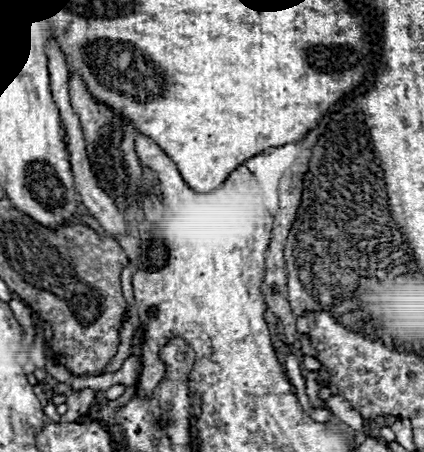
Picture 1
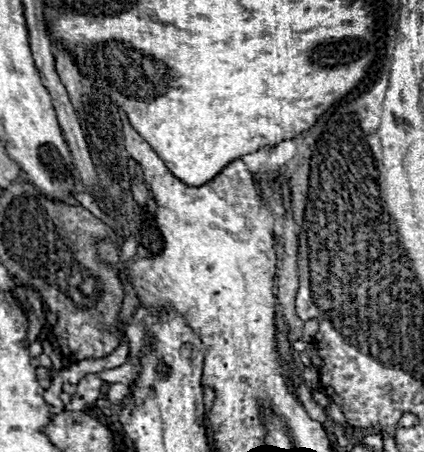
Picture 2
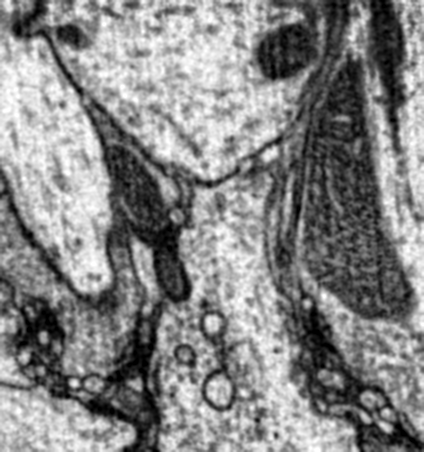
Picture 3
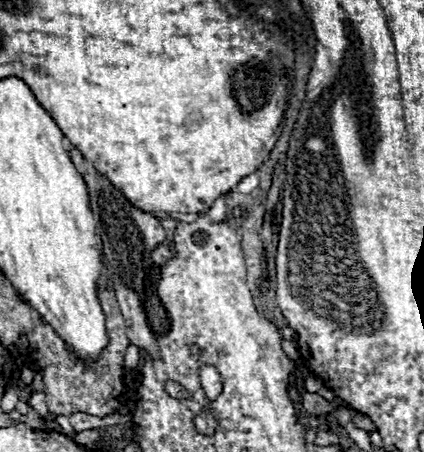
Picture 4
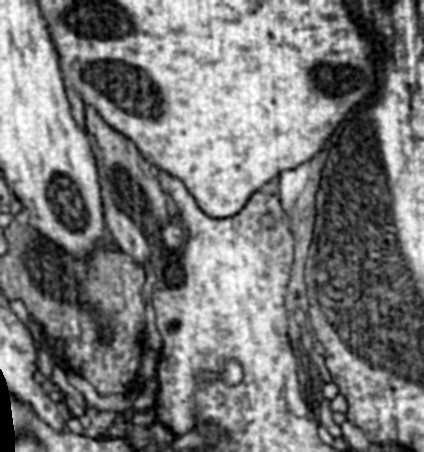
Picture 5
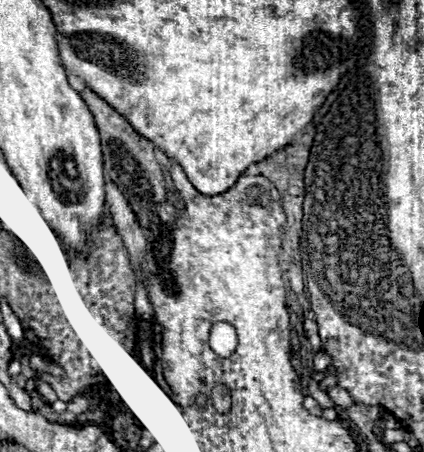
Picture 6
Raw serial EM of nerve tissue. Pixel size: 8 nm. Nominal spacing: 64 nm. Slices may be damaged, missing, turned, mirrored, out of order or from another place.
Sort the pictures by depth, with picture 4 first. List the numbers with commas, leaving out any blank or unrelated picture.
4, 3, 6, 5, 1, 2

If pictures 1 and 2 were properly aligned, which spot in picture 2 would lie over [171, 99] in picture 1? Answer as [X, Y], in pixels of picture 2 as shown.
[159, 99]

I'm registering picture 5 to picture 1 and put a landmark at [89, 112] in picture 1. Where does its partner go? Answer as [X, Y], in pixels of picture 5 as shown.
[105, 132]

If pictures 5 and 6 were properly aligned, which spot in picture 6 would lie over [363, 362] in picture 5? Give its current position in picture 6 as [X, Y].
[353, 331]

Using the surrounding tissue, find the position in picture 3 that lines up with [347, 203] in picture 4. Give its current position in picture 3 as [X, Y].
[370, 178]

